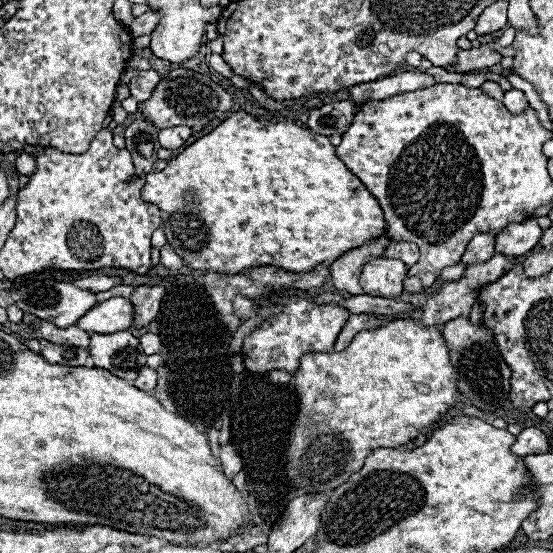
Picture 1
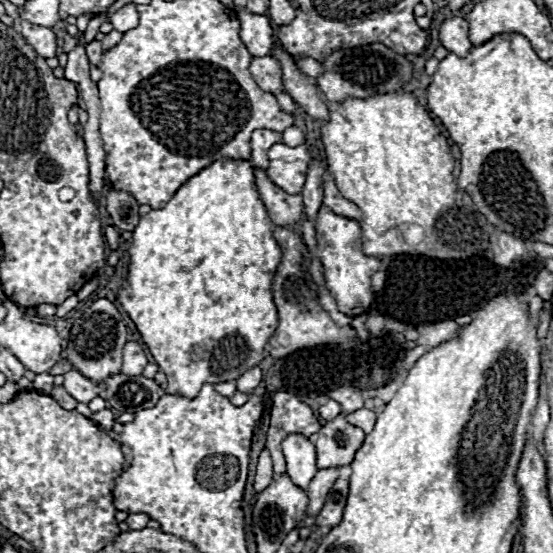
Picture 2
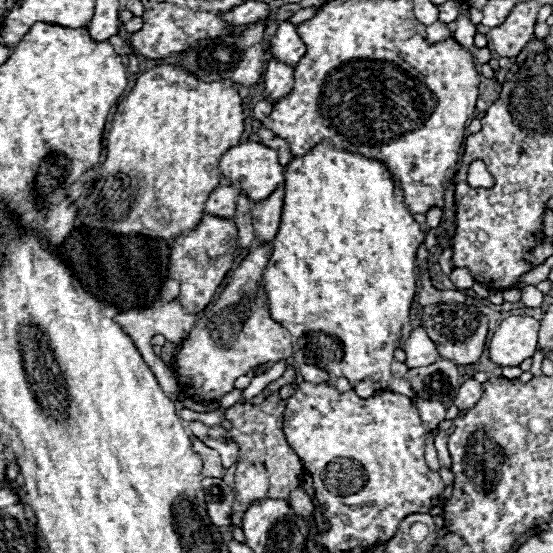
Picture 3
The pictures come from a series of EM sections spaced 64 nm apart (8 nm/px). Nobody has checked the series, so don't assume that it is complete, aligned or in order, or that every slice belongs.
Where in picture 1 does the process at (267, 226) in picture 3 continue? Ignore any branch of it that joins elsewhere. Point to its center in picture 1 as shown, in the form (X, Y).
(344, 274)

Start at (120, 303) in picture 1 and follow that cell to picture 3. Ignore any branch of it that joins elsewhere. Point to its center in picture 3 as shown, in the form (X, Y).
(250, 480)

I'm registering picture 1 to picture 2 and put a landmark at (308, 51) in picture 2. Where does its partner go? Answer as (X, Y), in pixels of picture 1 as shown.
(496, 299)

